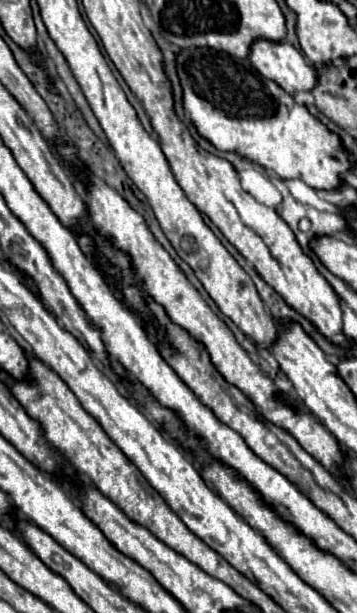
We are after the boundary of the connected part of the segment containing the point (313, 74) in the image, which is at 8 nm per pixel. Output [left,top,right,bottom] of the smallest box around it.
[250,40,318,94]

